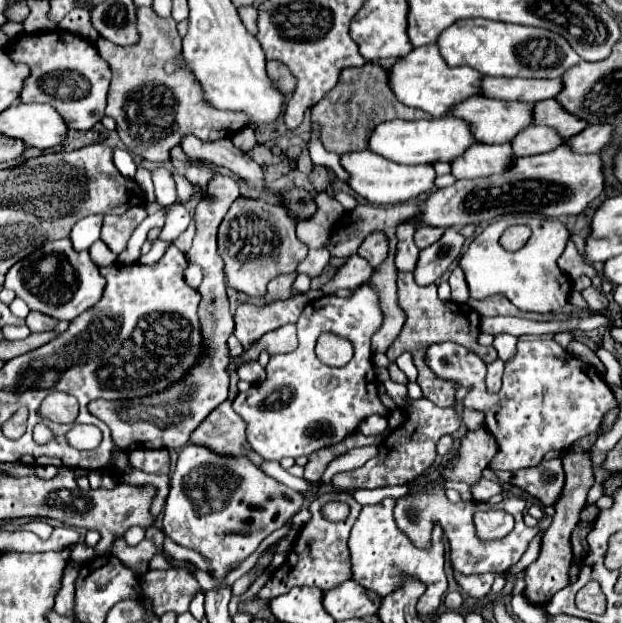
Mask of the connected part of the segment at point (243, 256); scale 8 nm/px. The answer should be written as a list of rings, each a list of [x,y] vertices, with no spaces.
[[[238,197],[218,231],[218,253],[226,263],[228,285],[250,297],[262,297],[266,293],[266,285],[278,273],[296,271],[300,261],[308,255],[308,247],[298,241],[294,229],[294,221],[280,205]]]

